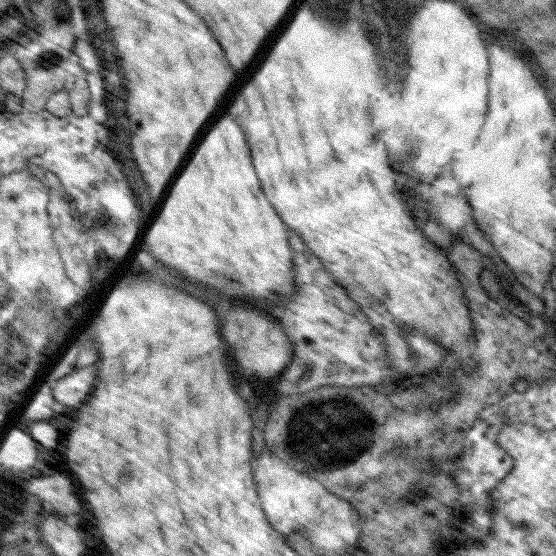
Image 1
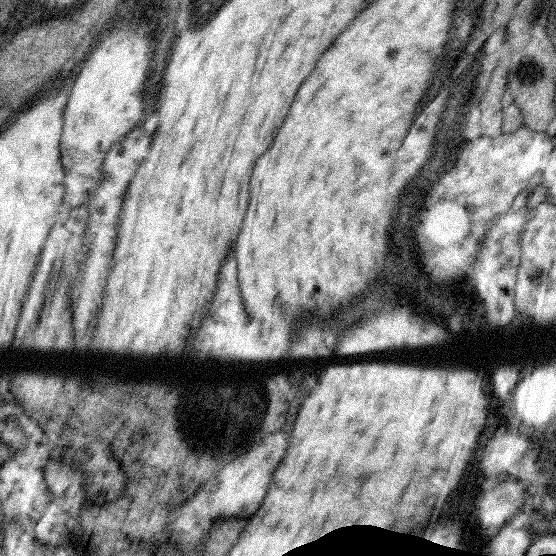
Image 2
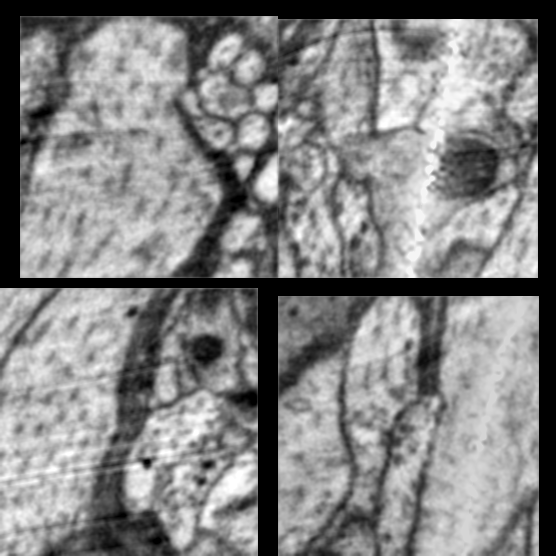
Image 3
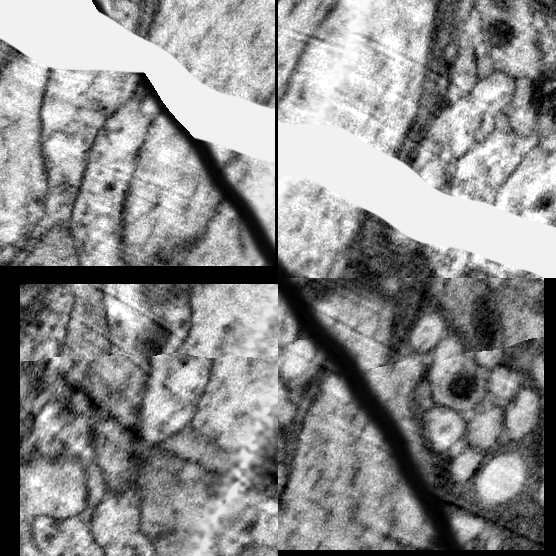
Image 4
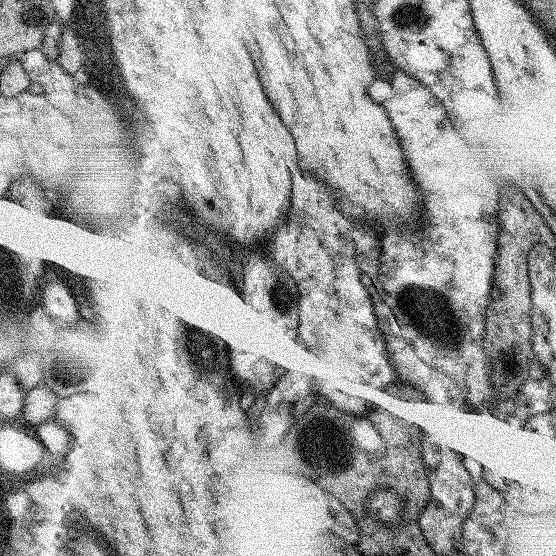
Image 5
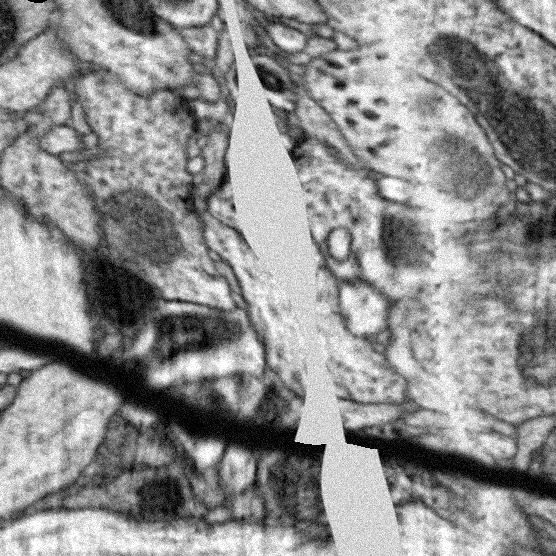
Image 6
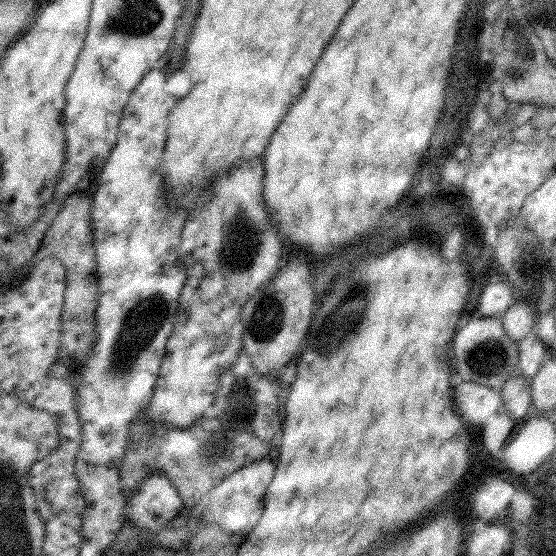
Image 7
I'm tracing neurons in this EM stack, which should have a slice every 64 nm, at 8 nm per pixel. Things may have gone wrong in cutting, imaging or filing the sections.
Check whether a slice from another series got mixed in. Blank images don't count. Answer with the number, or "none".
6

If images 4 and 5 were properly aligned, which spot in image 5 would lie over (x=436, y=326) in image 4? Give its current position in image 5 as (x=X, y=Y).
(x=56, y=304)

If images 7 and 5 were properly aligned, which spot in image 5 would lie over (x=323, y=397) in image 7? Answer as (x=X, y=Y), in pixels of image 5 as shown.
(x=212, y=424)

